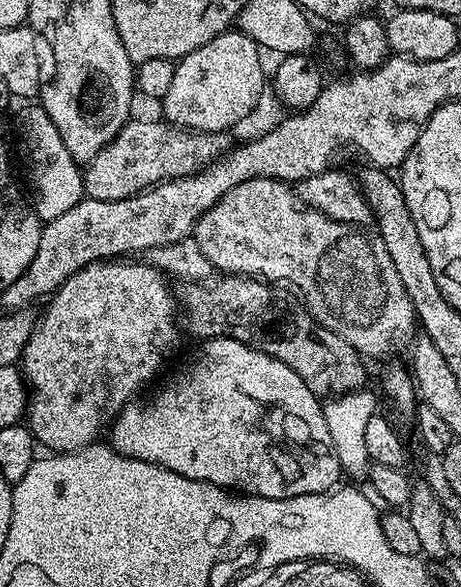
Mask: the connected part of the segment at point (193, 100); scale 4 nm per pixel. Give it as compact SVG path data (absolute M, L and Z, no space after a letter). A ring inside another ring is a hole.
M230 28L224 30L219 36L215 36L215 40L211 40L207 44L203 44L203 48L195 48L195 52L191 52L187 56L183 56L175 65L175 77L171 79L171 88L167 91L167 96L160 99L159 106L163 113L164 121L172 124L177 128L184 128L187 130L199 130L202 132L229 132L232 131L232 126L237 126L253 109L257 106L257 101L261 98L261 93L267 90L267 70L261 67L262 51L259 49L257 42L245 34L241 33L237 28Z

